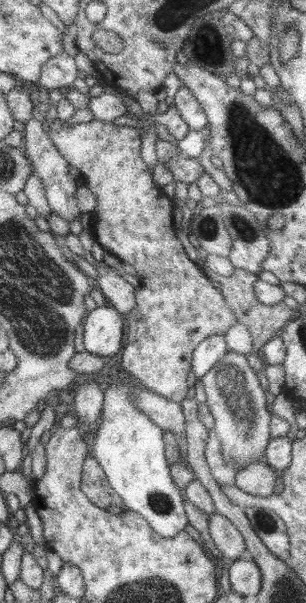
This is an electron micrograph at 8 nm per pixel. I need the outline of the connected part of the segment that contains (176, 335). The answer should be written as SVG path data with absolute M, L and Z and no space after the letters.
M55 118L50 122L46 122L46 128L48 136L55 144L55 147L59 150L59 153L72 165L80 171L80 183L85 185L97 198L97 207L94 212L97 215L97 221L94 222L94 226L91 227L93 239L101 245L105 251L108 251L121 262L131 265L137 273L137 277L140 279L140 285L135 290L136 306L129 312L123 315L125 321L127 321L127 339L128 344L123 349L121 365L125 368L124 374L133 380L141 387L145 387L154 391L157 395L162 395L171 401L180 403L180 401L186 397L187 390L187 375L190 371L190 363L192 362L193 350L203 342L207 337L211 335L224 336L229 327L233 327L235 323L239 323L236 318L236 313L227 305L226 299L223 297L220 288L215 288L211 284L207 275L187 256L181 241L177 238L176 230L173 228L173 217L176 210L176 203L174 200L170 200L163 194L161 189L154 187L154 181L152 180L151 169L143 162L141 158L141 139L142 132L138 129L129 126L116 126L112 122L104 122L99 120L92 120L89 122L83 122L78 124L69 124L68 122L62 122L59 118Z

